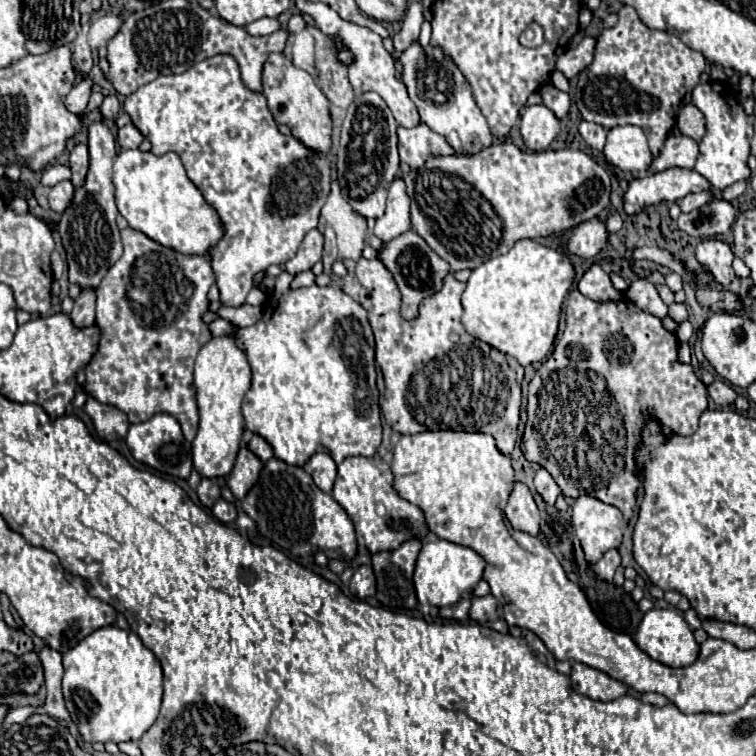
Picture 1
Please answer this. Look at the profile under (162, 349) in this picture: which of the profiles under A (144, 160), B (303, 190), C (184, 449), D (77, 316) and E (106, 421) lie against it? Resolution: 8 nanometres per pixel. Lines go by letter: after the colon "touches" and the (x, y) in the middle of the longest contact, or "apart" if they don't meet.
A: touches (164, 245)
B: touches (212, 268)
C: touches (173, 417)
D: touches (95, 306)
E: touches (110, 405)

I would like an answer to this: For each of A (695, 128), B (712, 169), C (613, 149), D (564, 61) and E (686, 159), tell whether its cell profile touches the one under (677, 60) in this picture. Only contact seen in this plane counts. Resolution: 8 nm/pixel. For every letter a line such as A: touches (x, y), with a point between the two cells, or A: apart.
A: touches (679, 112)
B: touches (692, 91)
C: touches (643, 133)
D: touches (591, 60)
E: touches (663, 147)

